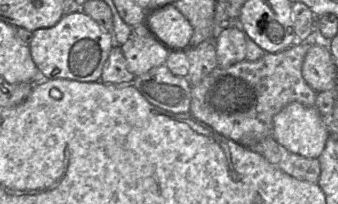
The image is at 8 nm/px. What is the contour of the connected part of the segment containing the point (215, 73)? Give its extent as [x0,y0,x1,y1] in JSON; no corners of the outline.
[190,40,317,149]

